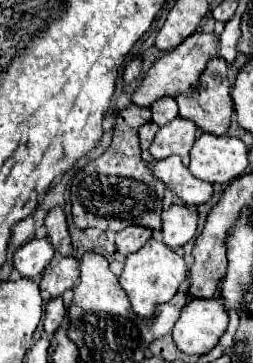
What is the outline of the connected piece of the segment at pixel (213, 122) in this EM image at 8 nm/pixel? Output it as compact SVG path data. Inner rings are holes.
M222 56L208 60L206 70L200 76L200 84L196 86L192 96L178 96L176 98L180 106L180 116L190 118L196 122L196 126L204 132L212 134L226 134L232 118L232 98L230 98L230 80L228 80L228 64Z

